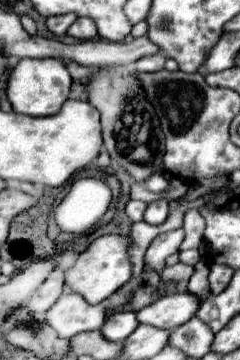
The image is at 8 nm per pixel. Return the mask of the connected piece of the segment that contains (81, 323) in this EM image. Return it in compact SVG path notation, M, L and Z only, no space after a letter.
M144 276L128 282L124 288L120 288L116 294L112 294L104 304L90 306L80 298L80 294L62 294L56 304L46 312L46 322L56 330L58 338L72 338L86 330L100 330L104 324L106 312L118 306L124 306L132 294L134 288L142 286Z

